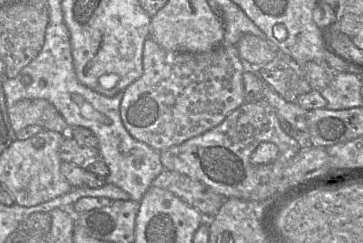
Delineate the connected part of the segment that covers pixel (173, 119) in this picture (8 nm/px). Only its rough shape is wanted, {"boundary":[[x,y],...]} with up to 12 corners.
{"boundary":[[148,37],[122,123],[155,150],[245,103],[233,45],[171,52]]}

